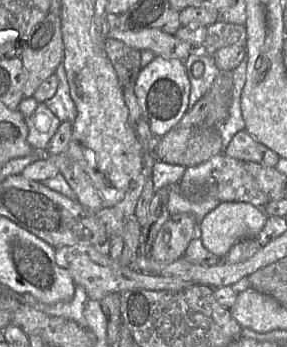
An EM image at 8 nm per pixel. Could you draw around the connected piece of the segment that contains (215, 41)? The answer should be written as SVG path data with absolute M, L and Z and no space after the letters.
M221 20L207 27L207 36L203 44L204 50L214 55L219 49L230 45L246 47L247 30L244 25L225 23Z

